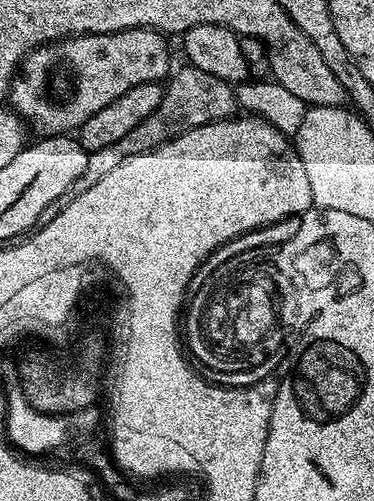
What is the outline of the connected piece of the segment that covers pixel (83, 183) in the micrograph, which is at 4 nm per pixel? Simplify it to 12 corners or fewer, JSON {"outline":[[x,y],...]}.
{"outline":[[191,66],[171,73],[158,110],[102,150],[54,198],[50,226],[126,158],[237,115],[233,85]]}

